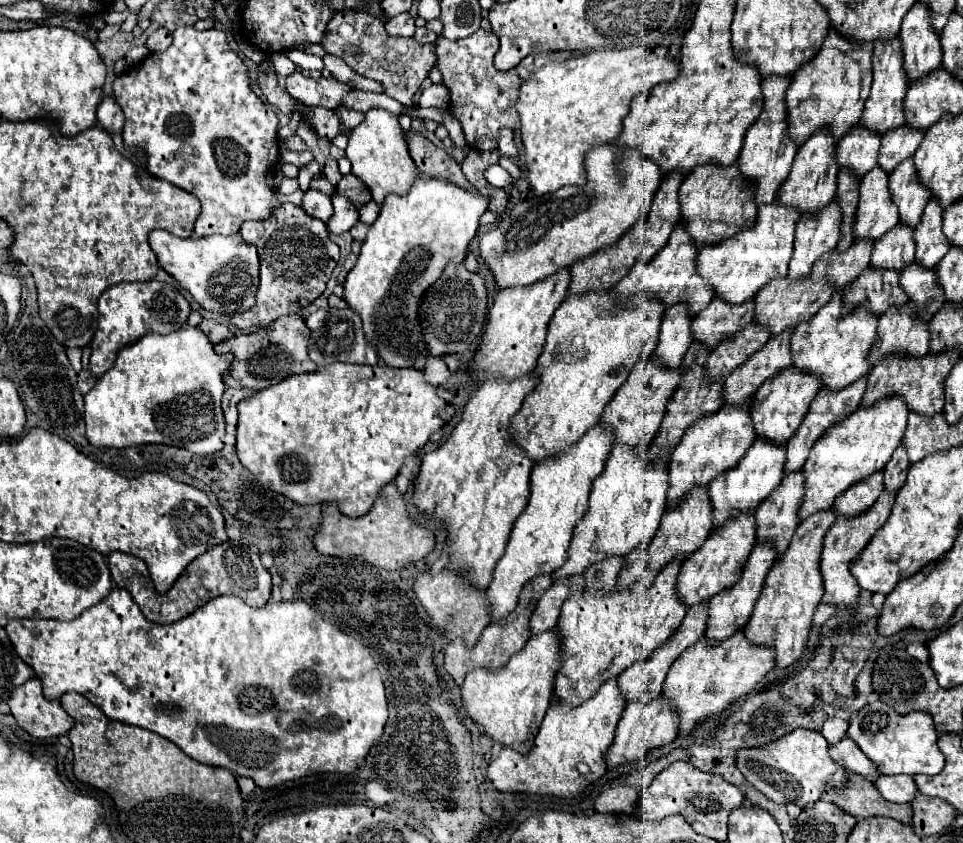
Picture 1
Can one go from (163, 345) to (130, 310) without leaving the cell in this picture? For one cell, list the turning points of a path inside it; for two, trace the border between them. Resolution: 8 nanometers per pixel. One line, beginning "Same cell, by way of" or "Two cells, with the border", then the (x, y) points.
Two cells, with the border (134, 343), (140, 340), (142, 336), (149, 334), (151, 331), (154, 331), (156, 334), (161, 335), (168, 335), (172, 332), (177, 331)

